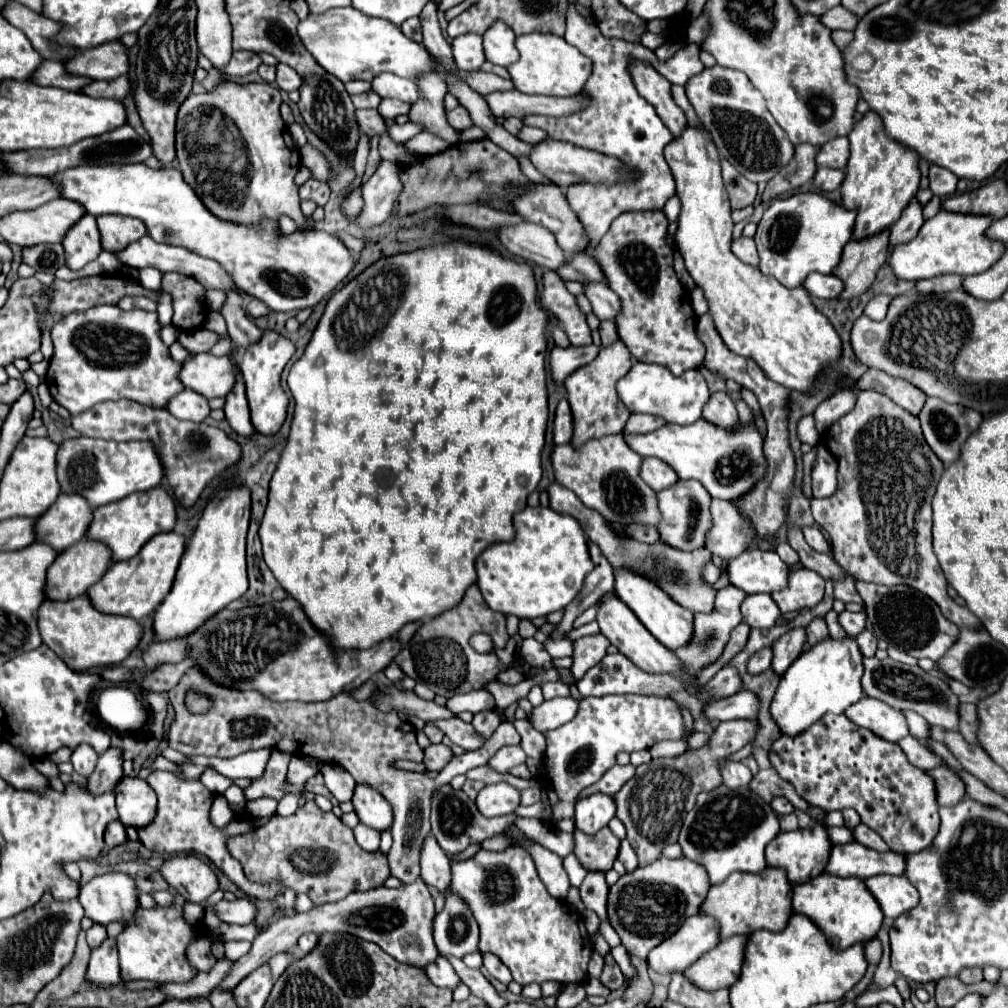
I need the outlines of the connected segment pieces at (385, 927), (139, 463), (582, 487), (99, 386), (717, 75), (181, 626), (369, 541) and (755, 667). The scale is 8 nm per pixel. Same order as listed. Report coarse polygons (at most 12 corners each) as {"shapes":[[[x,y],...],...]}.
{"shapes":[[[416,880],[274,920],[222,988],[306,934],[348,932],[398,962],[436,960],[434,898]],[[150,442],[58,446],[62,492],[92,508],[164,480]],[[620,434],[556,446],[556,482],[610,522],[656,528],[658,496]],[[96,306],[52,328],[52,398],[72,416],[186,390],[156,312]],[[720,64],[686,96],[720,156],[768,182],[794,144],[744,72]],[[222,490],[154,612],[180,640],[248,590],[250,492]],[[532,266],[328,300],[260,540],[338,650],[456,606],[540,482]],[[762,648],[750,658],[752,674],[764,672],[772,662],[772,648]]]}

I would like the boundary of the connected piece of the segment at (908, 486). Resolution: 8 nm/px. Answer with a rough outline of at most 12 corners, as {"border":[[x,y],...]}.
{"border":[[874,390],[823,443],[838,492],[812,498],[856,580],[908,584],[962,628],[932,552],[944,464]]}

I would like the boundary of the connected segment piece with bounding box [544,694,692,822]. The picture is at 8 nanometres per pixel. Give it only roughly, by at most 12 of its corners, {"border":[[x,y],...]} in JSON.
{"border":[[582,698],[574,720],[544,732],[546,782],[574,816],[578,792],[618,752],[684,740],[672,698]]}

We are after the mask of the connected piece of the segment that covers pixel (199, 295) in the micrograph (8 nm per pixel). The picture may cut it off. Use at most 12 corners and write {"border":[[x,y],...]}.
{"border":[[166,272],[172,324],[186,332],[206,320],[206,290],[190,276]]}

